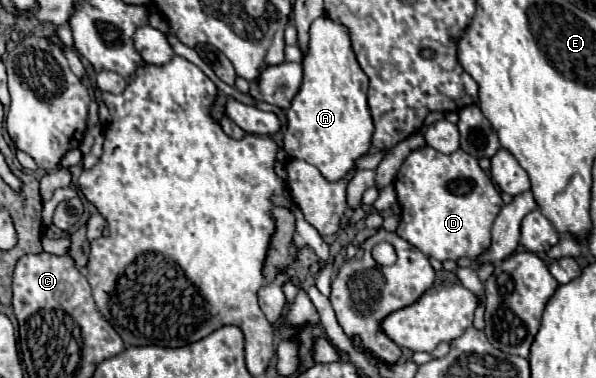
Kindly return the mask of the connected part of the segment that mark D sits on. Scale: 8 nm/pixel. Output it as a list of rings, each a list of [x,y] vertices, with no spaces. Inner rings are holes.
[[[422,146],[410,152],[396,174],[394,190],[402,208],[396,234],[440,262],[462,256],[474,260],[482,254],[490,244],[492,224],[504,206],[488,174],[464,150],[442,154]]]

